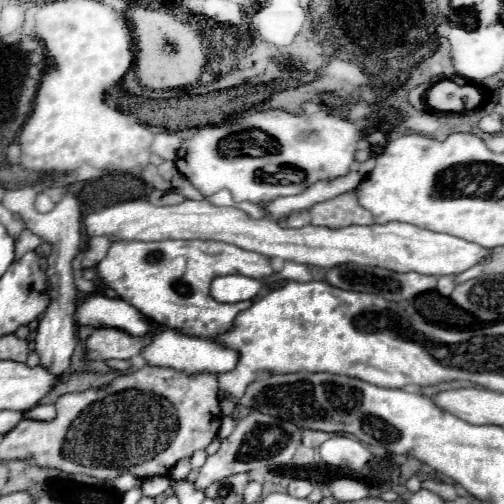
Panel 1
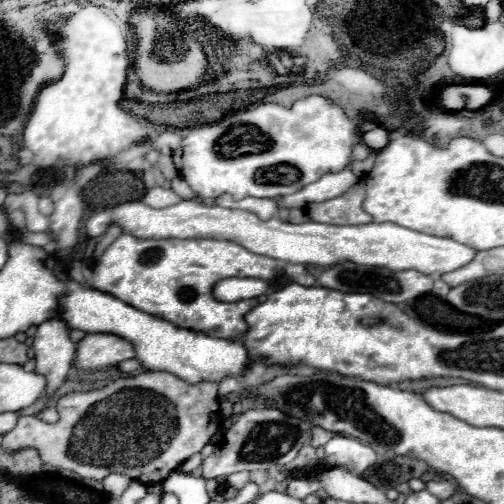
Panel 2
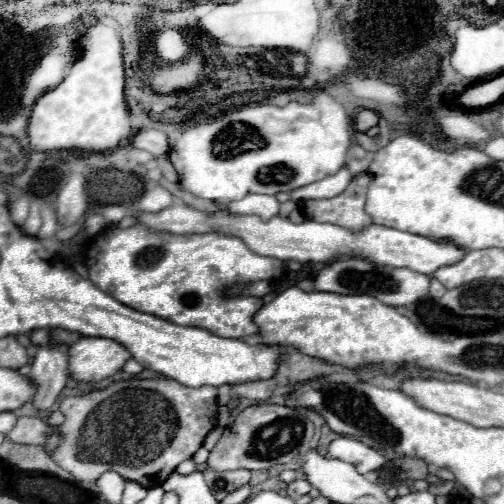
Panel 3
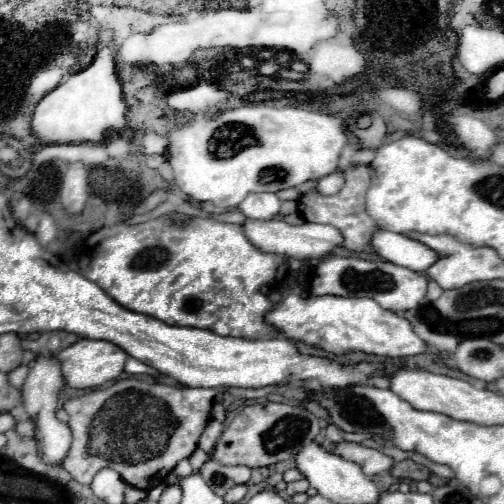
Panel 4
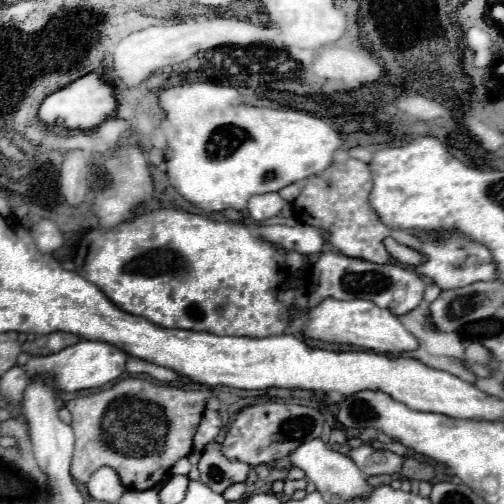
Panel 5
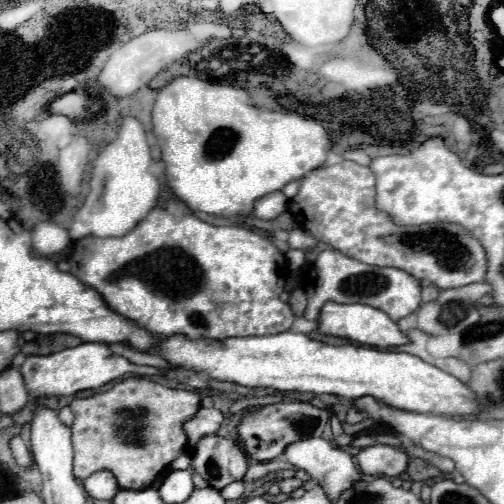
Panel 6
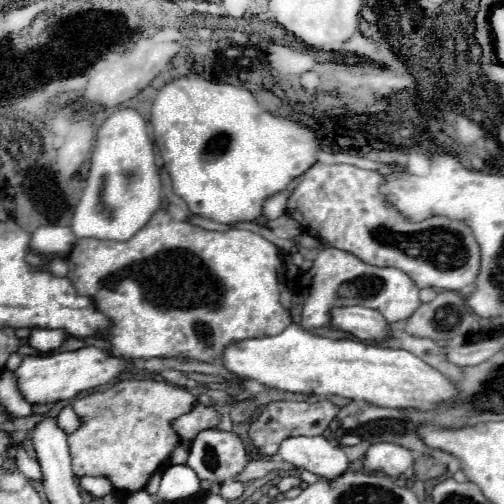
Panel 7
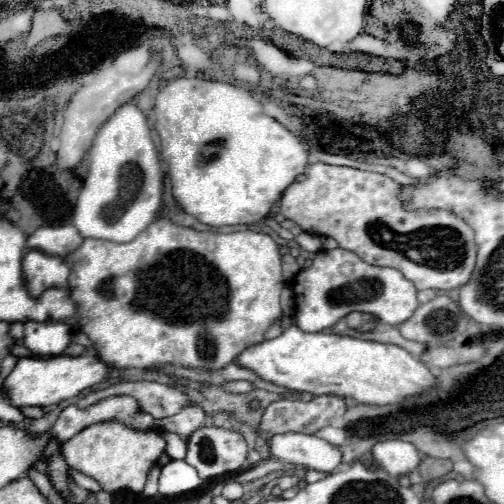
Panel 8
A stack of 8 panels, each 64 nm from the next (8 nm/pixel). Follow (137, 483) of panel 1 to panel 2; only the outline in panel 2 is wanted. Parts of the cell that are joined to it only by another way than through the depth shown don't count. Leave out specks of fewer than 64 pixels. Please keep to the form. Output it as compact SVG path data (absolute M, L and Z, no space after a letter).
M112 474L112 476L106 476L106 478L102 480L104 490L106 490L112 498L120 498L122 492L128 488L130 482L132 482L132 480L130 480L128 476L124 476L124 474Z

